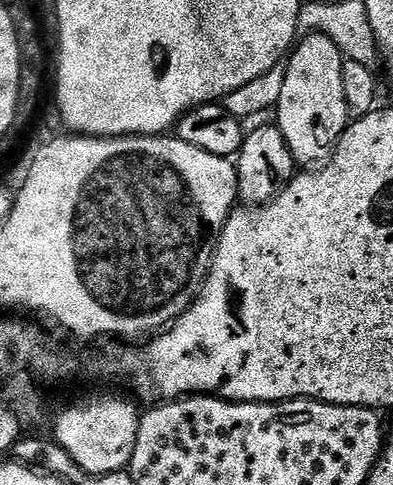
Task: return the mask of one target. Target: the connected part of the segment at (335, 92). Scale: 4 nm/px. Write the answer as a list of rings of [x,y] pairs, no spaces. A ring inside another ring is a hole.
[[[307,33],[296,42],[286,60],[287,72],[281,85],[281,101],[277,108],[277,114],[279,114],[277,126],[281,129],[296,164],[319,165],[330,159],[332,151],[339,143],[339,138],[349,125],[347,106],[345,105],[345,85],[341,82],[341,65],[344,58],[341,48],[333,45],[333,41],[329,37],[318,33]]]

